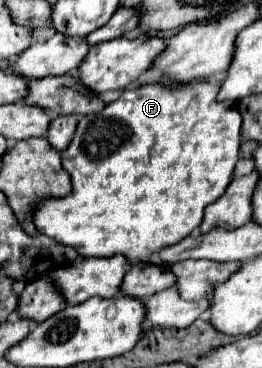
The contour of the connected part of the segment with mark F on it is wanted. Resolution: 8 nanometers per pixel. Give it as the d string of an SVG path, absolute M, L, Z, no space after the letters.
M209 81L183 83L183 85L177 85L175 89L171 89L169 85L163 85L163 83L153 83L153 85L141 85L141 87L135 87L135 89L125 89L121 93L121 97L117 101L109 103L101 113L85 115L77 125L77 133L75 133L71 145L61 155L63 157L63 167L71 175L73 191L71 191L69 197L45 199L37 205L37 211L33 213L33 221L35 221L37 229L41 233L45 233L47 237L53 237L55 241L63 243L63 245L75 247L85 257L103 257L103 255L109 257L109 255L115 255L115 253L123 253L129 261L147 261L159 247L173 245L173 243L181 241L183 237L187 237L189 233L193 233L203 221L205 207L211 205L217 197L221 197L223 191L227 189L227 185L231 183L233 169L235 169L235 163L239 159L241 115L237 113L237 109L233 107L231 101L219 103L217 93L219 93L219 85L209 83Z

